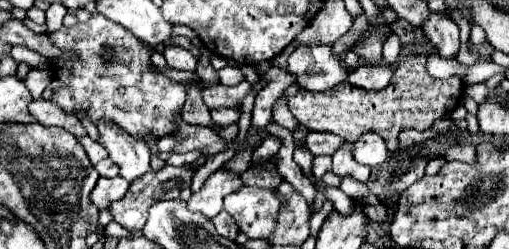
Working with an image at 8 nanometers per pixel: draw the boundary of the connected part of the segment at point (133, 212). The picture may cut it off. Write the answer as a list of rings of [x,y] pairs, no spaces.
[[[165,164],[165,168],[159,170],[159,172],[147,172],[145,176],[141,176],[139,180],[133,180],[129,184],[129,190],[123,196],[123,200],[117,200],[117,202],[113,202],[109,206],[111,214],[113,214],[113,220],[119,222],[127,230],[143,230],[143,226],[147,222],[149,206],[153,202],[159,202],[159,200],[175,200],[175,198],[179,198],[179,192],[185,186],[191,184],[191,176],[193,176],[191,168],[187,168],[187,166],[175,168],[175,166],[169,166],[169,164]]]

